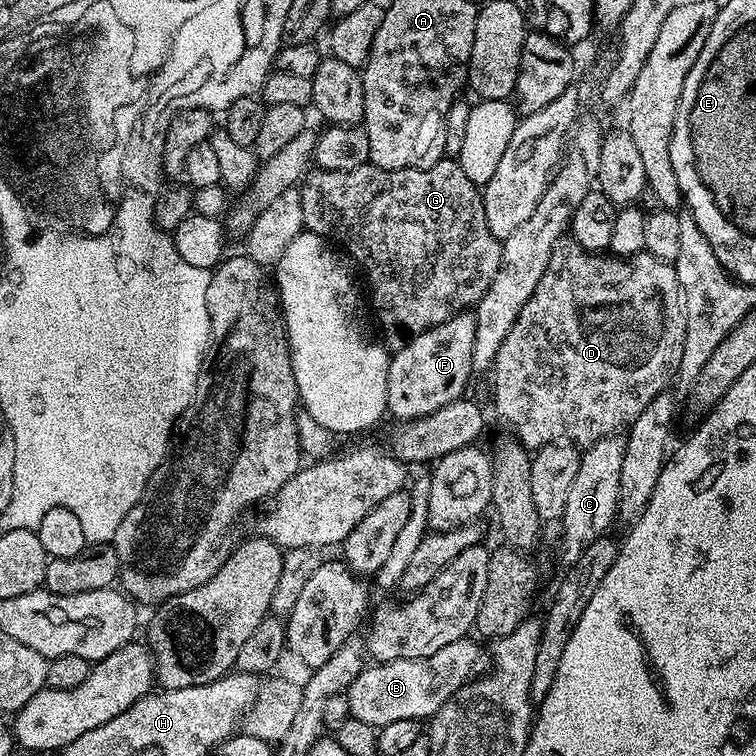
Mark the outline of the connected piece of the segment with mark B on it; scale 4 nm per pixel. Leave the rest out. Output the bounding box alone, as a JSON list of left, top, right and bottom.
[346,638,489,730]

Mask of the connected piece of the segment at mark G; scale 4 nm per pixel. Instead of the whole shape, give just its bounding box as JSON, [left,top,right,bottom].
[299,158,502,350]

